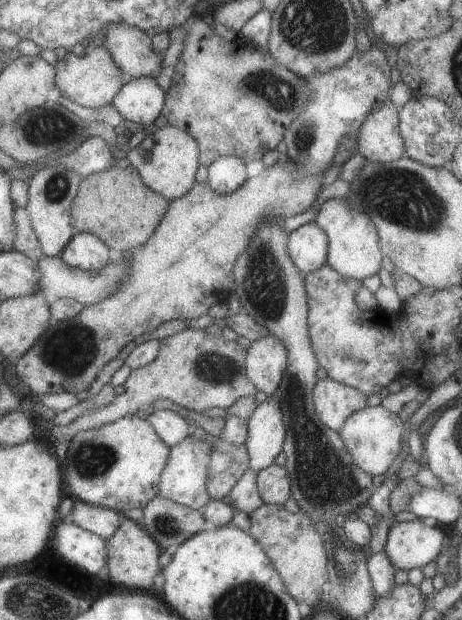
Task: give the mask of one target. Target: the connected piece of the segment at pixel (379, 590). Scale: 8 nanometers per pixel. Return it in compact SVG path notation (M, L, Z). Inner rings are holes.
M383 550L378 553L368 554L366 569L373 587L375 598L386 597L394 589L394 573L397 570Z

